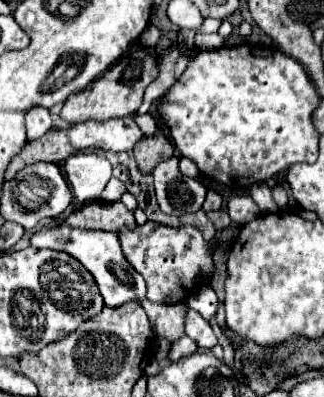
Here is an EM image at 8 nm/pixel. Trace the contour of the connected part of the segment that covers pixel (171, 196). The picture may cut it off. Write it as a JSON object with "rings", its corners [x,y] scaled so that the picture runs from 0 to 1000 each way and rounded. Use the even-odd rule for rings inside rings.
{"rings":[[[546,393],[491,408],[466,438],[491,524],[509,539],[565,544],[620,529],[639,474],[614,453],[559,438]]]}

